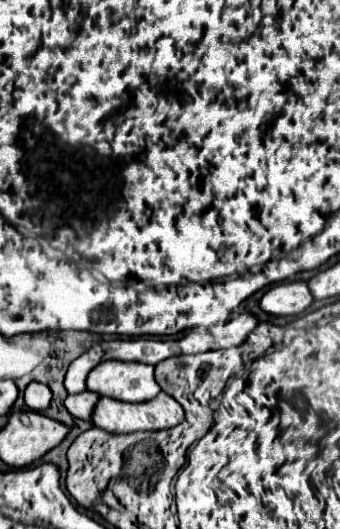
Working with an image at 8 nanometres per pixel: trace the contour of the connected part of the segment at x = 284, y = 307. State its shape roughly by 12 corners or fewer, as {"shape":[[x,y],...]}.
{"shape":[[282,281],[260,299],[270,315],[298,315],[314,301],[306,281]]}

